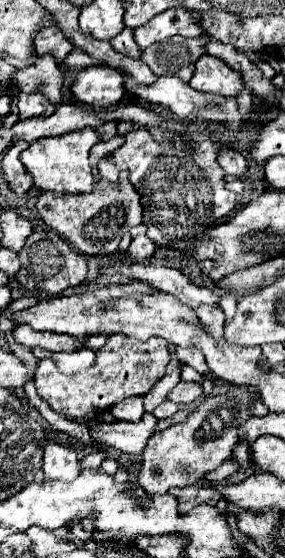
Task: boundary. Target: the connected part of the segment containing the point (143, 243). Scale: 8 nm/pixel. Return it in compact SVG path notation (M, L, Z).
M138 235L138 237L132 239L132 243L130 243L128 251L124 253L124 257L132 263L146 263L152 257L154 249L156 249L156 245L146 235Z

